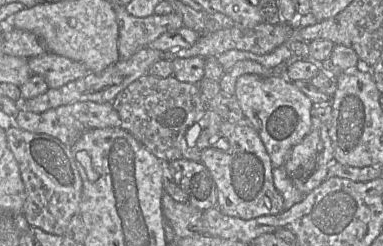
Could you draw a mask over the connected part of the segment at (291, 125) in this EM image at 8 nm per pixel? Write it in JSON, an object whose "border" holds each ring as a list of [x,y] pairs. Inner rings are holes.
{"border":[[[243,74],[236,81],[234,96],[248,123],[259,133],[273,168],[284,166],[292,148],[301,142],[311,129],[311,100],[284,75],[261,77]]]}

